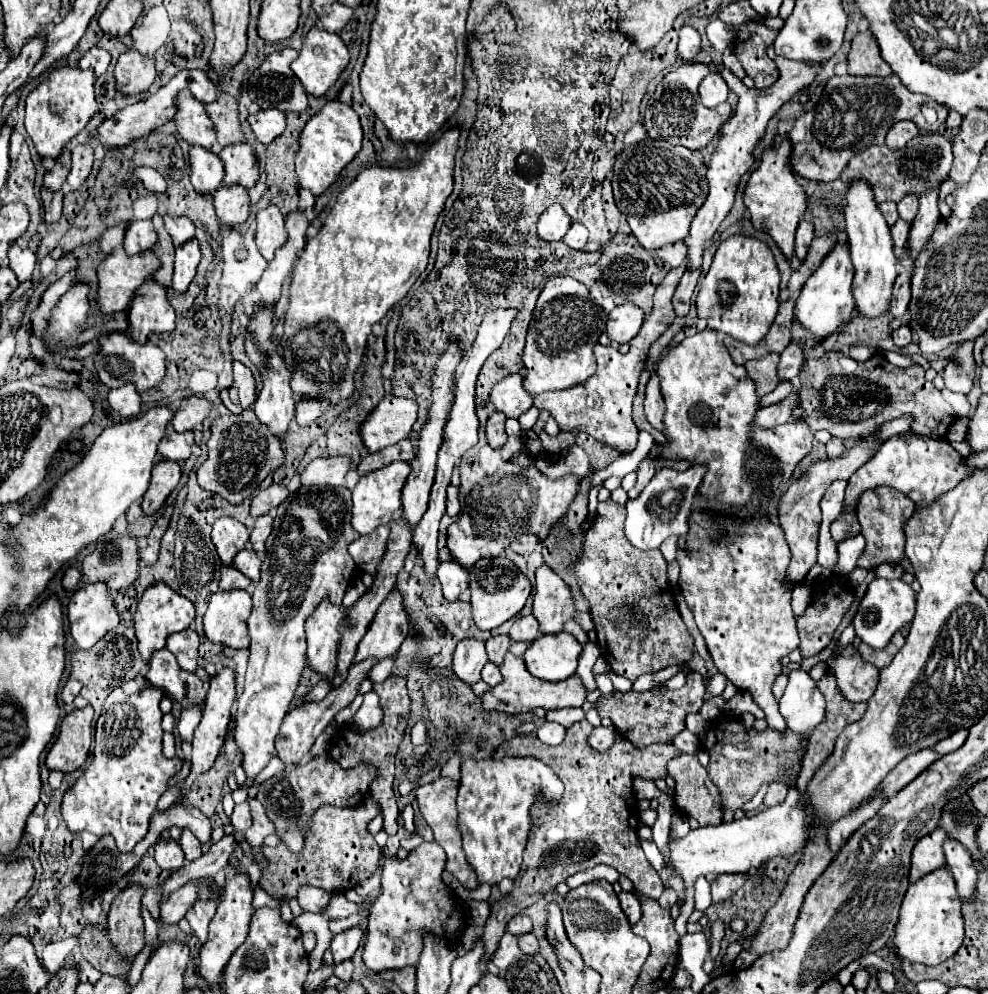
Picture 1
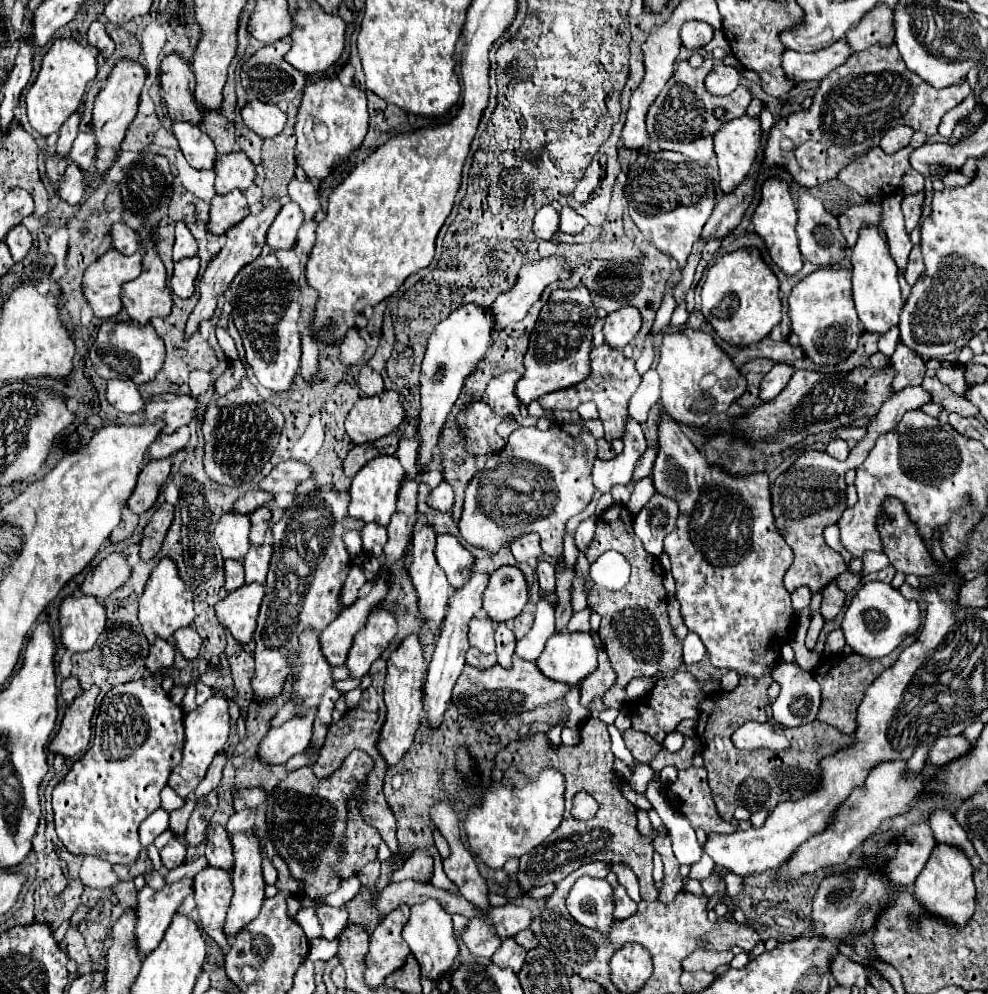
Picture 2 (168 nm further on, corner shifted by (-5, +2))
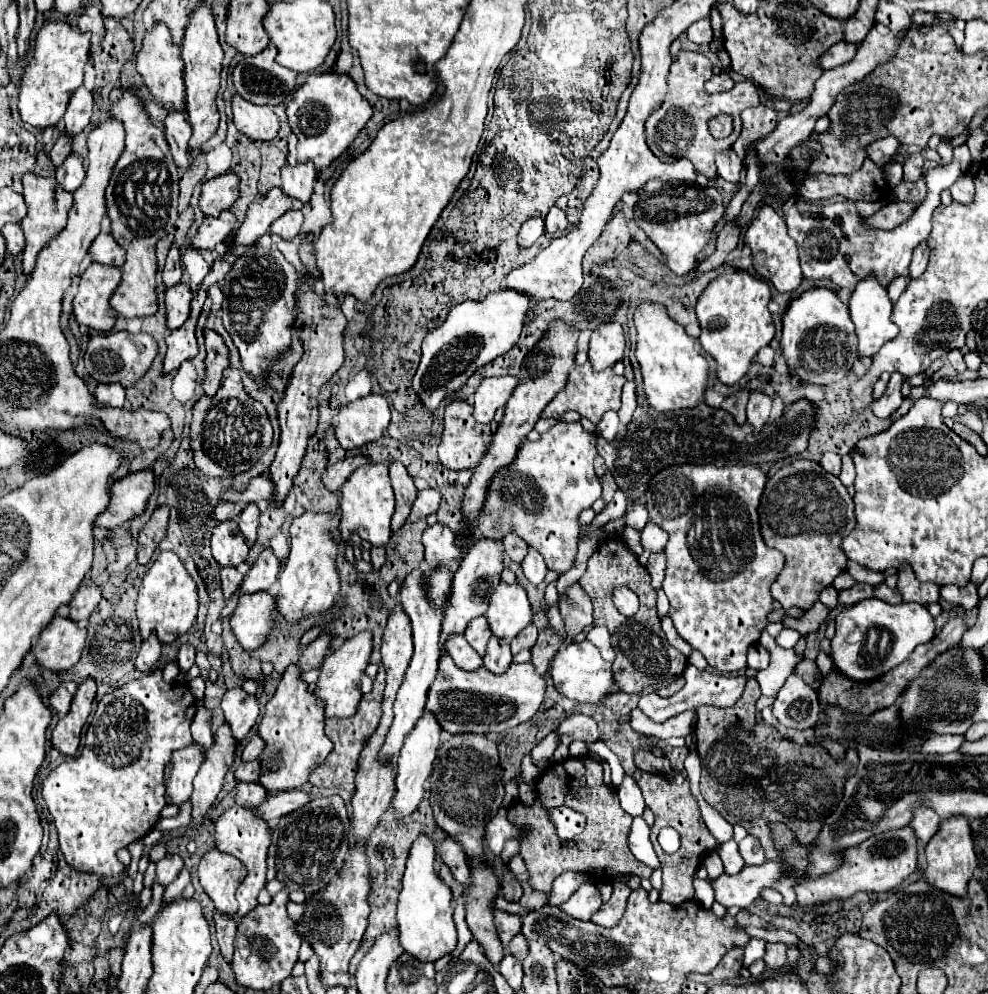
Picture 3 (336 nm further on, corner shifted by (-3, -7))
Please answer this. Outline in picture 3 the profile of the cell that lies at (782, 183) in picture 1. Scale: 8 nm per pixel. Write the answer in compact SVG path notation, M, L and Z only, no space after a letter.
M770 205L760 207L756 219L750 223L744 235L746 245L752 249L752 263L758 275L772 281L772 285L780 291L794 291L802 283L802 271L800 271L800 259L798 259L798 247L794 245L792 237L788 235L788 227L784 217L780 217Z

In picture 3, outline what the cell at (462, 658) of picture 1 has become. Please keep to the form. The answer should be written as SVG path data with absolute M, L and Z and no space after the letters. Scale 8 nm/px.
M478 617L478 619L470 621L464 637L472 645L472 649L482 657L486 653L486 643L490 639L490 629L486 623L486 617Z

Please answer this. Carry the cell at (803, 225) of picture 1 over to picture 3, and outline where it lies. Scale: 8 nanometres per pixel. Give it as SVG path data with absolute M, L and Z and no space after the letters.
M966 145L954 149L954 159L948 165L938 165L928 169L924 181L928 185L928 195L924 203L912 213L908 221L892 231L866 229L860 223L860 215L852 201L818 205L802 197L788 197L784 201L784 219L788 225L788 235L796 241L800 251L800 265L806 279L830 279L836 287L846 287L854 291L854 285L868 273L874 273L882 285L888 285L894 277L908 277L908 263L916 245L920 245L932 231L932 213L940 205L940 193L950 189L954 181L964 175L970 167L970 153Z

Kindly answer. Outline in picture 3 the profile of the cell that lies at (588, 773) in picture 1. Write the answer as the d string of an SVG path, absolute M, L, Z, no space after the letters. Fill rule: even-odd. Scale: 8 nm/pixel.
M568 757L566 761L562 761L562 769L566 773L564 777L560 777L556 769L548 769L538 777L538 797L532 805L524 805L522 801L518 801L508 807L510 821L528 821L532 829L538 829L536 839L530 837L530 841L524 841L520 845L520 855L528 869L528 883L534 891L550 895L554 879L566 871L596 875L606 875L606 871L608 875L626 871L628 875L638 875L640 879L650 877L650 869L644 863L636 861L628 851L628 831L632 825L632 817L618 803L614 803L612 791L602 781L602 763L604 759L594 757ZM554 805L580 807L582 813L586 813L586 829L570 841L562 841L560 837L556 837L556 829L546 815L548 807Z

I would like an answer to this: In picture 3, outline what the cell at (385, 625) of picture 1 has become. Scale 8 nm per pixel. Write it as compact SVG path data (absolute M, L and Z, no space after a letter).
M362 631L354 635L352 639L346 639L342 647L338 647L334 653L330 653L320 669L320 679L316 687L316 697L326 703L326 715L328 717L350 717L356 713L358 701L362 697L360 693L360 681L364 675L364 669L370 663L372 653L372 633Z

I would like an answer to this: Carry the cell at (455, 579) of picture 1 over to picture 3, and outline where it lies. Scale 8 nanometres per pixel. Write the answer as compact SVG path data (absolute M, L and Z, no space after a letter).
M440 523L424 531L422 543L426 547L426 561L432 569L438 569L438 567L450 569L452 563L464 561L464 551L456 545L456 535Z

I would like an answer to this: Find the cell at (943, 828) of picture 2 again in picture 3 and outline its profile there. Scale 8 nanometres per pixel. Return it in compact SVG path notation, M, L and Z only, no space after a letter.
M916 809L910 827L916 831L916 835L922 843L928 843L938 833L940 823L942 823L942 819L932 809Z

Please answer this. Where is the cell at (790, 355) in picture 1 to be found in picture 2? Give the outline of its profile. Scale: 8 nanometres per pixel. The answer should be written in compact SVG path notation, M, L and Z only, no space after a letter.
M774 364L774 368L760 382L760 402L774 400L784 390L784 384L788 384L788 380L792 378L792 372L794 368L788 364Z

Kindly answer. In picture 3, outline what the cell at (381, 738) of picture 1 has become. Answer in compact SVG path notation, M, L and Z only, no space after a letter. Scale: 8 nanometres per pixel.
M380 665L380 671L376 675L374 681L374 689L364 695L364 699L358 705L358 711L352 717L340 719L340 717L332 717L326 719L326 735L332 739L334 749L332 753L326 757L326 761L310 775L310 783L316 787L328 787L328 789L346 789L346 791L354 791L354 775L358 771L358 755L364 749L366 741L370 739L370 735L374 733L374 729L378 727L382 709L380 709L380 701L382 701L382 693L384 693L384 685L386 685L386 671Z

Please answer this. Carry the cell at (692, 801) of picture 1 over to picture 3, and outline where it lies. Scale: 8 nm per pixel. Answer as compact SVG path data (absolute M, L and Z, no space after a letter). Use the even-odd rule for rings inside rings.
M644 773L642 779L638 781L642 793L644 793L644 801L646 805L654 811L656 815L656 823L652 827L652 845L656 849L656 855L660 859L660 865L662 865L662 871L664 871L664 887L660 891L660 901L666 901L666 903L672 903L672 905L678 905L682 901L688 901L694 897L694 887L692 887L692 875L696 873L698 865L700 865L700 859L706 851L716 851L720 845L718 841L714 839L714 835L708 831L708 827L704 825L702 821L702 815L700 815L700 809L698 809L698 801L696 797L692 795L690 791L690 781L686 779L682 785L672 785L668 783L664 777L660 775L652 775L652 773ZM662 827L672 827L678 831L680 835L680 849L678 853L664 853L660 843L656 841L658 837L658 831Z

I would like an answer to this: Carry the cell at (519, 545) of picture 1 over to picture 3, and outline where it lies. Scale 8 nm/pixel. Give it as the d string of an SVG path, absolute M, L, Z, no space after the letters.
M508 535L506 539L502 539L502 543L504 543L504 549L506 549L508 557L516 563L520 563L522 557L526 557L526 553L528 553L526 541L522 541L518 535Z

